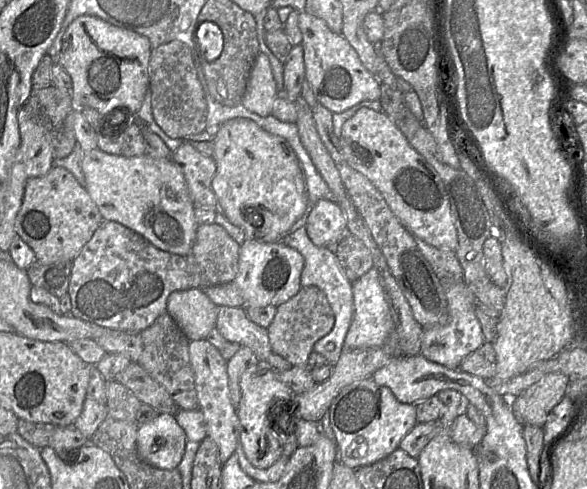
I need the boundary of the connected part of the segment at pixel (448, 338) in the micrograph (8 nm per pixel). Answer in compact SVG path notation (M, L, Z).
M463 281L443 284L443 289L447 298L448 320L444 324L423 329L420 354L447 368L459 369L462 360L480 348L485 338L476 316L474 295L466 283Z

